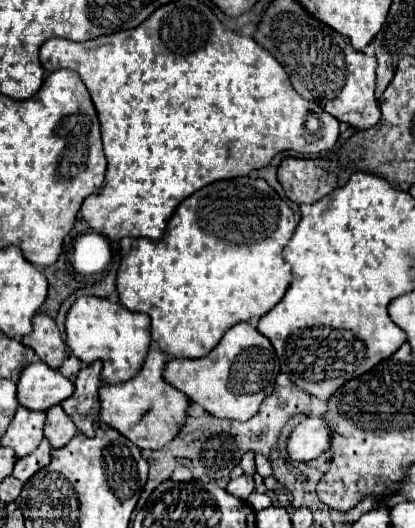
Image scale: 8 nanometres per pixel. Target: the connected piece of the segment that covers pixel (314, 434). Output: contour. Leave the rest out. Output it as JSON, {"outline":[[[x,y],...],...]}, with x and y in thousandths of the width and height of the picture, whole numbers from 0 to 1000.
{"outline":[[[740,790],[706,813],[706,828],[696,828],[696,866],[711,873],[764,869],[793,850],[798,828],[802,813],[783,790]]]}

